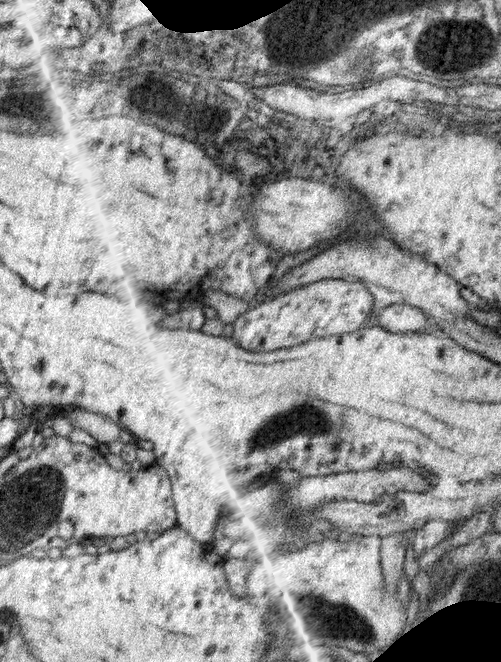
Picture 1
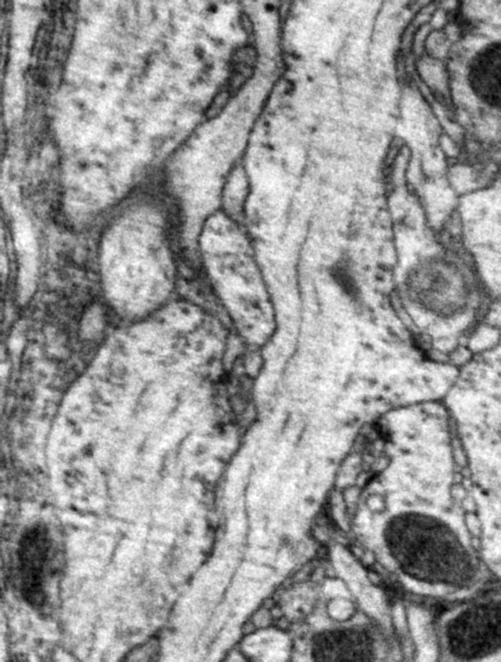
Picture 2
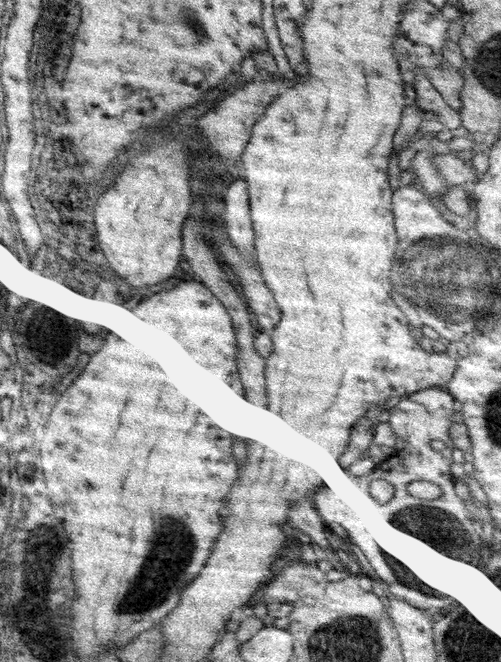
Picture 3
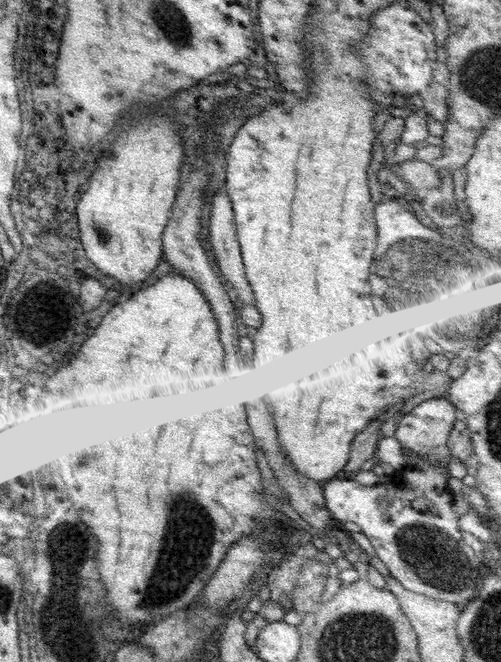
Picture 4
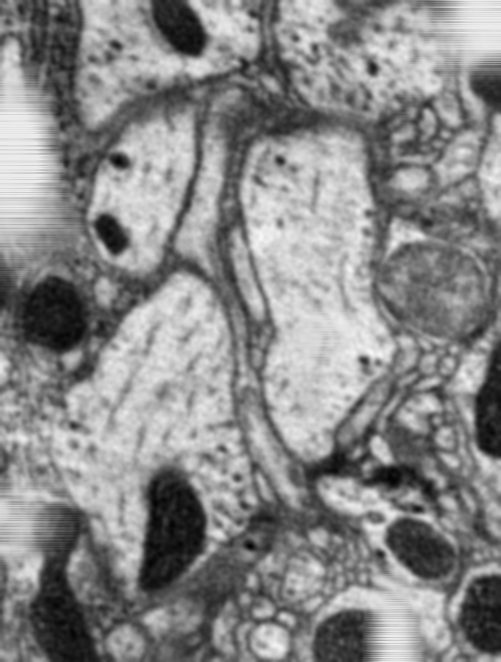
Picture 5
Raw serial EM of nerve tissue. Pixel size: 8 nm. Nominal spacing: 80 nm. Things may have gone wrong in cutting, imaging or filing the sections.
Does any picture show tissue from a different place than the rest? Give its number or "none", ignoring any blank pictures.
none

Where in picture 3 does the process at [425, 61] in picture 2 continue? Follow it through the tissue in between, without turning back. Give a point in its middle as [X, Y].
[448, 81]

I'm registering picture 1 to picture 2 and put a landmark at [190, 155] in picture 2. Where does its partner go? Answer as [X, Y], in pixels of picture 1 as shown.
[426, 271]

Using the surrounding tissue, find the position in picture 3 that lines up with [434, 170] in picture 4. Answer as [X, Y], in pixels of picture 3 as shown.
[452, 163]

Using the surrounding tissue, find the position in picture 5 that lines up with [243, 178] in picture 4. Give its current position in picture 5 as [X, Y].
[253, 184]

